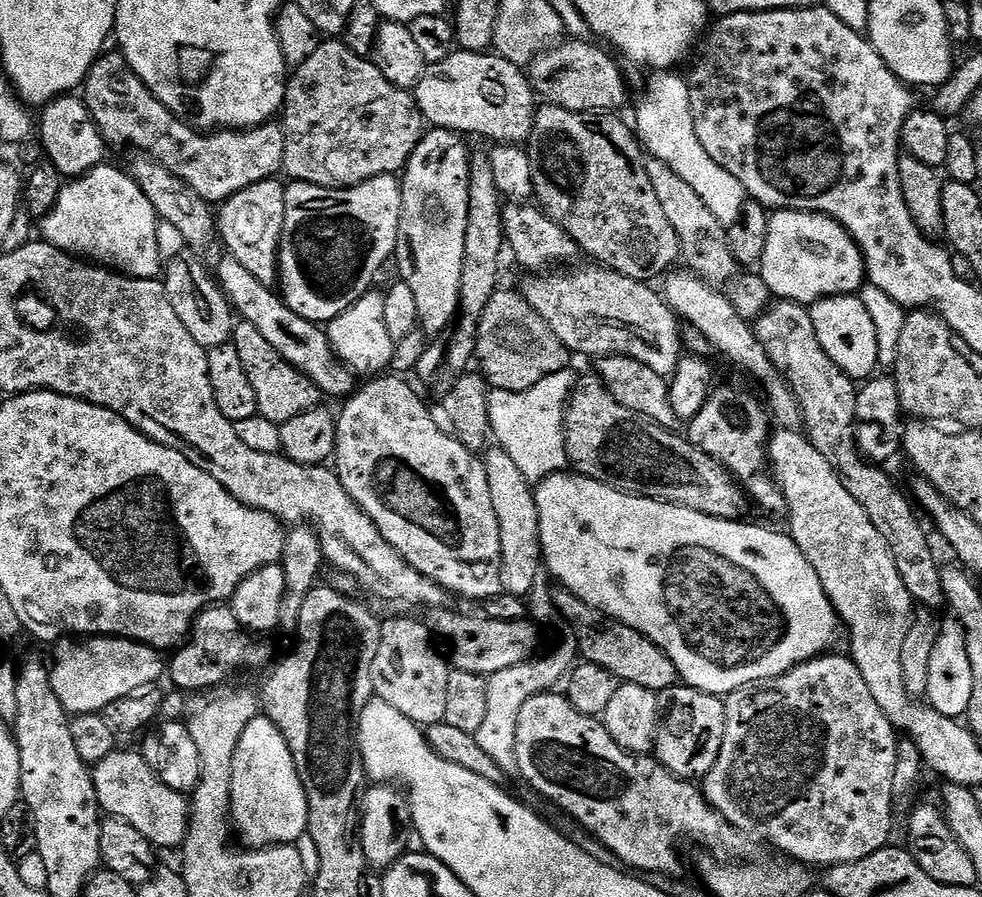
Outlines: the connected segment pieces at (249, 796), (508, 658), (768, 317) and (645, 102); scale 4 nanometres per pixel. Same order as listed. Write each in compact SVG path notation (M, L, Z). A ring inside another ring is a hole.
M257 714L242 730L242 738L238 738L238 750L234 750L234 774L230 778L230 798L232 799L232 822L238 833L241 845L249 848L269 848L271 844L295 844L302 839L308 830L308 803L306 790L298 778L298 770L294 766L294 758L290 754L290 746L286 746L286 738L270 722L268 717Z
M445 606L427 609L426 623L433 637L441 641L444 639L448 643L447 651L450 653L450 664L453 669L466 670L470 674L478 674L485 678L498 674L500 670L506 670L507 667L526 663L538 652L536 651L536 629L538 628L528 618L514 622L498 622L483 614L463 616L462 613L455 612L452 606Z
M777 299L755 320L754 327L758 342L762 342L770 362L774 362L780 375L792 385L792 392L798 398L798 406L804 415L802 428L808 441L818 454L822 454L822 458L826 458L826 462L830 462L830 466L836 468L842 486L850 490L854 502L870 514L870 522L874 522L878 534L886 538L890 554L894 554L894 566L898 566L898 574L906 590L910 590L913 601L929 610L943 609L941 561L936 561L932 544L920 525L921 517L905 489L903 492L884 473L881 465L865 460L860 452L856 444L857 385L838 365L830 362L830 354L822 350L822 342L818 342L818 334L814 334L811 311L792 300Z
M656 70L648 80L648 89L640 100L640 109L636 112L634 131L649 157L661 159L678 177L682 178L706 202L706 207L714 214L718 222L727 226L738 222L746 193L742 182L730 174L710 154L702 142L698 142L698 130L694 130L694 114L690 114L690 90L683 75L675 76L672 70Z

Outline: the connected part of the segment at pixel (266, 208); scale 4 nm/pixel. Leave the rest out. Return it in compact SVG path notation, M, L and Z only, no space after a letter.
M279 179L263 180L254 186L246 186L238 194L234 194L230 199L225 200L218 208L218 240L224 243L227 255L233 256L258 282L272 286L278 280L278 257L280 254L280 235L282 234L282 222L286 218L286 202L284 201L283 183L279 184Z

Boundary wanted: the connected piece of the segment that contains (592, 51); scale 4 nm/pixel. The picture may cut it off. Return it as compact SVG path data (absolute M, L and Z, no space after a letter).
M565 38L532 59L527 69L532 91L541 101L575 112L615 113L628 100L628 88L620 68L599 43Z

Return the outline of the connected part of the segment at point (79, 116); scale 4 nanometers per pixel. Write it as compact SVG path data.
M75 95L62 96L42 109L42 118L38 120L38 136L40 144L44 147L47 163L60 171L65 178L85 176L90 170L100 167L105 163L106 145L104 135L98 130L98 126L92 120L92 116L85 107L83 101Z

